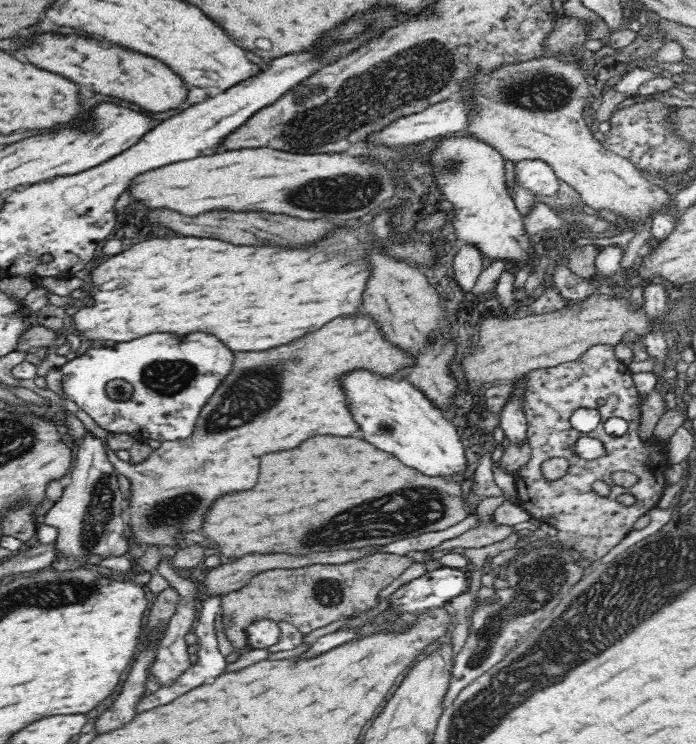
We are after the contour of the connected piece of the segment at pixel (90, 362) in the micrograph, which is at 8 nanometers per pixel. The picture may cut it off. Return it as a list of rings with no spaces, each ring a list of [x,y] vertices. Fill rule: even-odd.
[[[148,334],[144,338],[136,338],[132,342],[116,343],[112,347],[89,348],[82,356],[62,365],[62,392],[75,402],[80,409],[88,413],[98,426],[108,432],[129,434],[138,442],[147,440],[181,441],[190,437],[199,417],[199,413],[209,402],[210,396],[216,392],[224,381],[234,362],[234,352],[230,352],[216,336],[212,334],[190,334],[178,340],[172,334]],[[112,380],[129,382],[133,386],[132,398],[126,402],[116,402],[105,394],[107,382]]]

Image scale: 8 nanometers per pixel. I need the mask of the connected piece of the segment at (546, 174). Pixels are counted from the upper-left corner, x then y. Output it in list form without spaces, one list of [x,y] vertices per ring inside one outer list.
[[[540,159],[517,162],[514,167],[515,184],[536,197],[554,196],[560,188],[560,181],[552,167]]]

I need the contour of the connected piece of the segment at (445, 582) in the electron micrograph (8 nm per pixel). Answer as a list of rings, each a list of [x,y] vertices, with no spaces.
[[[440,567],[400,586],[390,595],[394,612],[421,614],[434,607],[449,603],[452,598],[466,592],[470,569]]]

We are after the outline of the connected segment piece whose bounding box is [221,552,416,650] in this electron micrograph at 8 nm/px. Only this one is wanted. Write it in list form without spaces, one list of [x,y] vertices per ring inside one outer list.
[[[372,553],[335,567],[317,564],[255,574],[246,586],[232,590],[221,598],[224,634],[234,648],[240,650],[247,646],[246,628],[256,620],[290,622],[306,635],[337,620],[366,614],[368,610],[378,606],[378,594],[415,562],[408,555]]]

